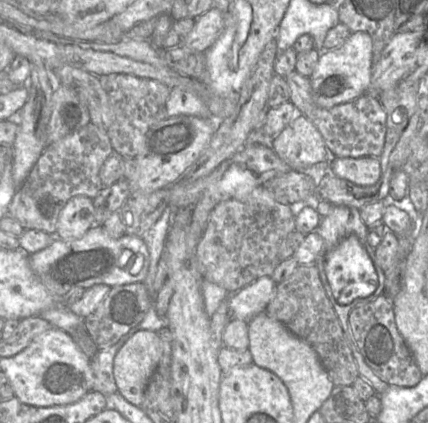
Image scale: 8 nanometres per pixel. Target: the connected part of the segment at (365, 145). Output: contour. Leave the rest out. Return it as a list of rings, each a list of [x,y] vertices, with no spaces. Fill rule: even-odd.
[[[295,70],[285,77],[290,89],[290,101],[321,133],[332,157],[379,157],[386,137],[387,114],[379,98],[364,94],[359,98],[331,108],[317,106],[312,98],[310,79]]]

